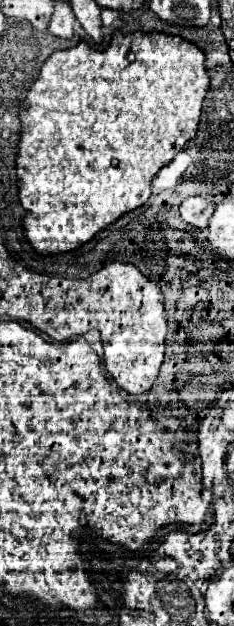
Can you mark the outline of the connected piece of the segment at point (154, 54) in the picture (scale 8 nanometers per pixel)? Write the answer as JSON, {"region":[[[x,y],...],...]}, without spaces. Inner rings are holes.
{"region":[[[120,31],[114,33],[110,45],[102,51],[92,49],[88,43],[80,41],[76,47],[66,49],[66,51],[56,51],[52,53],[42,69],[38,79],[32,83],[22,107],[20,107],[20,141],[18,141],[18,153],[16,153],[16,171],[18,171],[18,199],[20,205],[26,209],[26,215],[22,219],[24,235],[30,241],[30,245],[40,253],[40,255],[58,255],[58,253],[68,253],[78,249],[80,245],[88,243],[98,231],[106,229],[114,221],[118,221],[122,215],[128,211],[134,211],[136,207],[144,205],[150,197],[150,183],[154,175],[168,165],[178,151],[186,147],[186,143],[196,135],[198,123],[200,123],[200,111],[202,111],[202,99],[208,93],[208,71],[204,67],[204,53],[184,41],[178,35],[162,35],[162,33],[132,33],[132,35],[122,35]]]}

